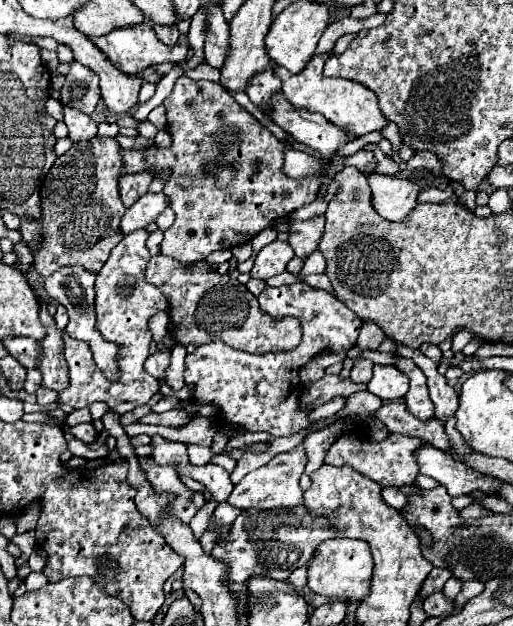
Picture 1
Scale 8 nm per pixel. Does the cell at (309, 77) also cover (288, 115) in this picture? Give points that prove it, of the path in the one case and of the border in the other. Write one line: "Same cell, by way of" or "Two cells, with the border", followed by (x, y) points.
Two cells, with the border (283, 93), (286, 100), (289, 100), (290, 104), (294, 105), (294, 108), (306, 109), (308, 112), (322, 114), (330, 122)

